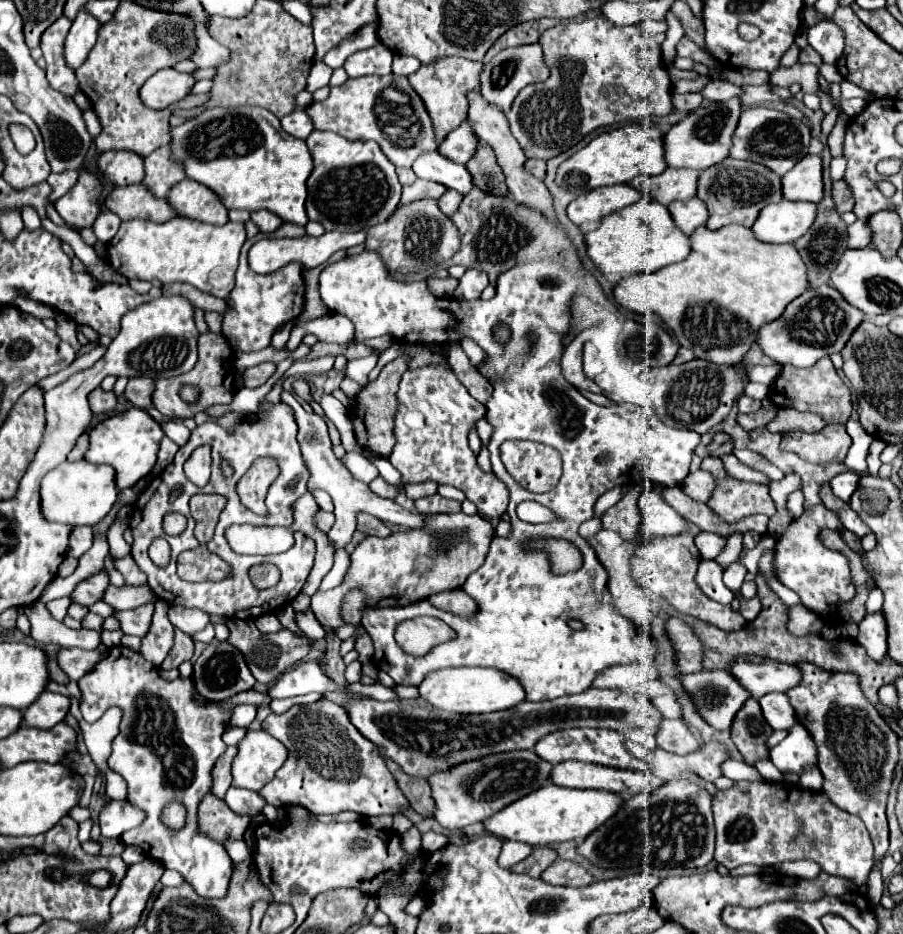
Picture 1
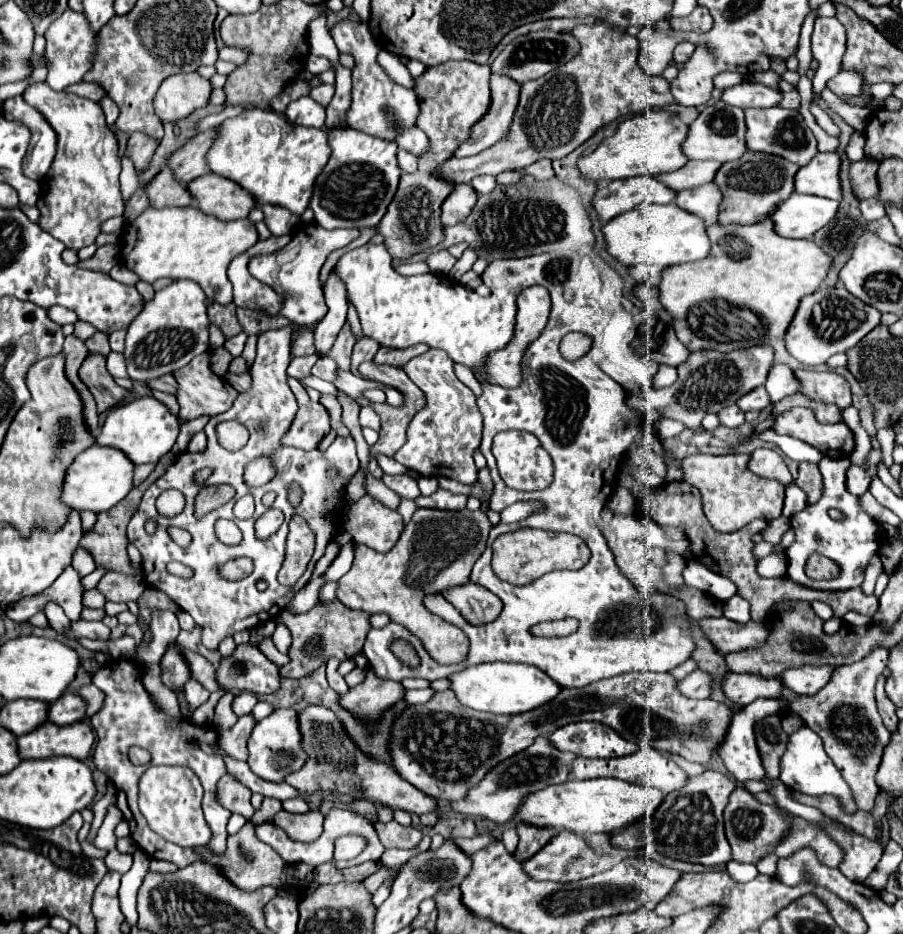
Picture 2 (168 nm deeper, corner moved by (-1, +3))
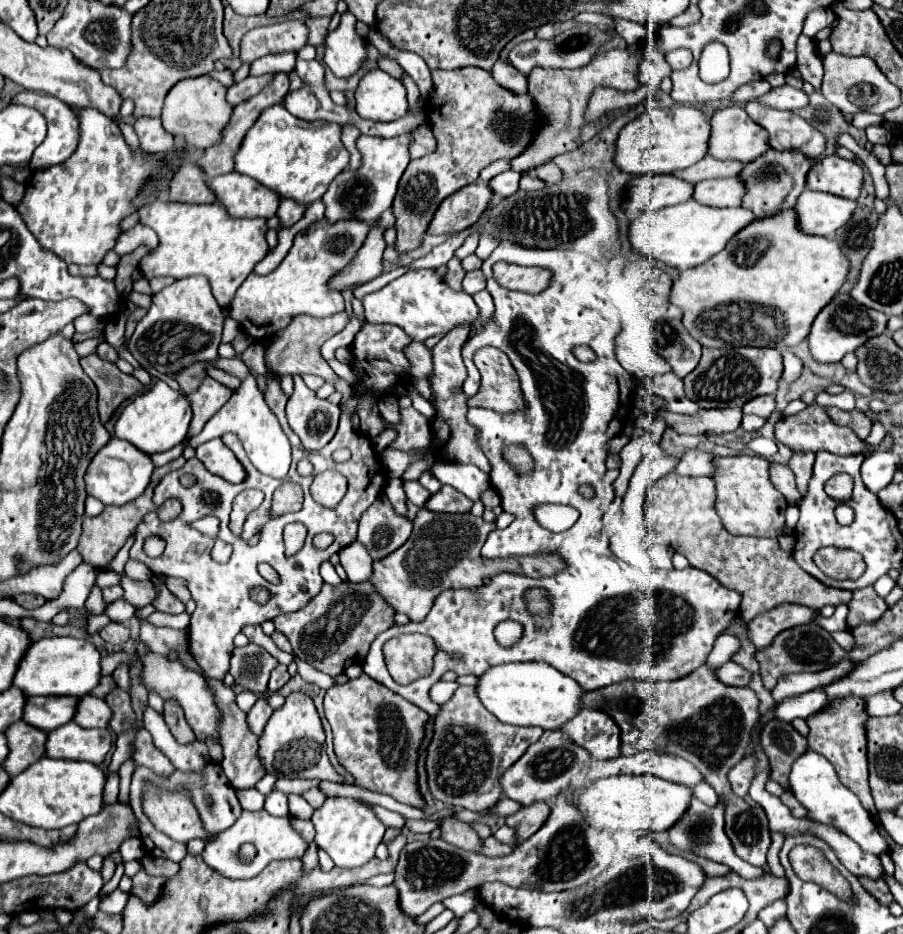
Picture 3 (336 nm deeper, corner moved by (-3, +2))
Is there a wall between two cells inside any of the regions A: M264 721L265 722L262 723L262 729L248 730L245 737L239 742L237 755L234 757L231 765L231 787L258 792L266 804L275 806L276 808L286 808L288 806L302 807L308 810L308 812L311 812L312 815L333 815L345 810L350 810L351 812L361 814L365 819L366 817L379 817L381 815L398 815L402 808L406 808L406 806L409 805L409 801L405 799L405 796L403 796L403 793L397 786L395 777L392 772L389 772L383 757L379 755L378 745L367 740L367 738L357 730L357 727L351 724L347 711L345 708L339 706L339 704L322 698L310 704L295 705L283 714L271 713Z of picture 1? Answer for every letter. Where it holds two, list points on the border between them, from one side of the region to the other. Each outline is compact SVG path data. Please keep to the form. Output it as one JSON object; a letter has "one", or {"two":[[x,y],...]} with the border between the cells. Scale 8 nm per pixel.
{"A":{"two":[[262,729],[274,736],[284,746],[287,755],[273,777],[257,791]]}}

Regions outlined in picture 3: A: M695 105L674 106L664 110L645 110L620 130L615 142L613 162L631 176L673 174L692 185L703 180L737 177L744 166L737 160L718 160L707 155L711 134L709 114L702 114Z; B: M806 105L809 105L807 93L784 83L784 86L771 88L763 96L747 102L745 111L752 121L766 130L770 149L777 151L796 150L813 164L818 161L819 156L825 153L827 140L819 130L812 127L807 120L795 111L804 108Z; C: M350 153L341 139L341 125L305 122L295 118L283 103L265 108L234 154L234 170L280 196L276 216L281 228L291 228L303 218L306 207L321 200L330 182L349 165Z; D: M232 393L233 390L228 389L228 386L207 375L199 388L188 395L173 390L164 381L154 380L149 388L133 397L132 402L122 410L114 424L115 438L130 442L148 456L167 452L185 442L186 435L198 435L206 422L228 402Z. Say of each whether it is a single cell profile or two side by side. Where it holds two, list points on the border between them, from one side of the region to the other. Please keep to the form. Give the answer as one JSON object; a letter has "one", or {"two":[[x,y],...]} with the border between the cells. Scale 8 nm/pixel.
{"A":{"two":[[706,155],[691,165],[676,169],[672,173]]},"B":{"two":[[753,100],[776,109],[794,111]]},"C":{"two":[[281,199],[290,198],[306,206]]},"D":{"two":[[186,394],[185,397],[192,415],[188,425],[189,434]]}}

